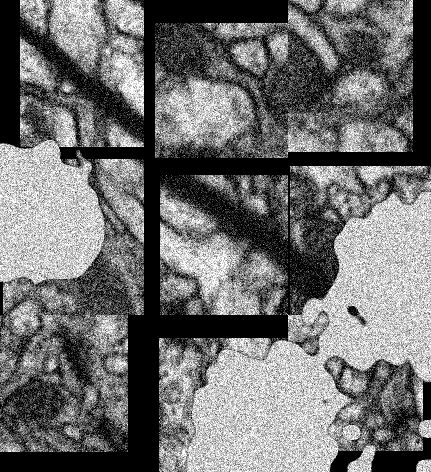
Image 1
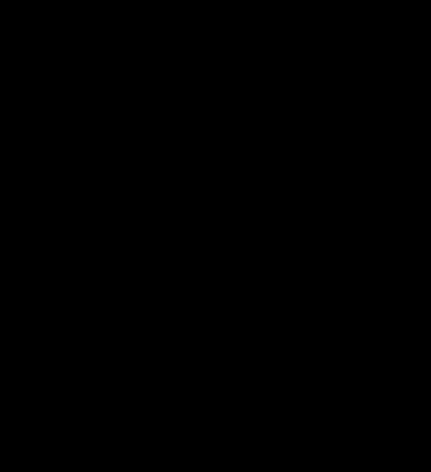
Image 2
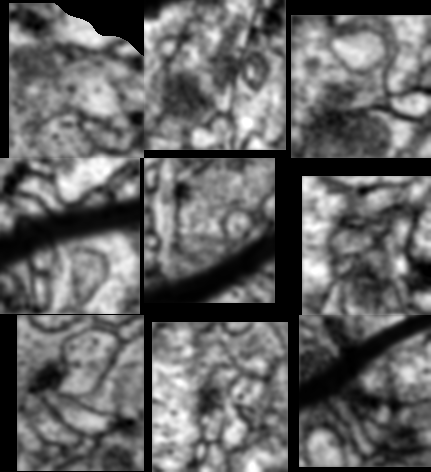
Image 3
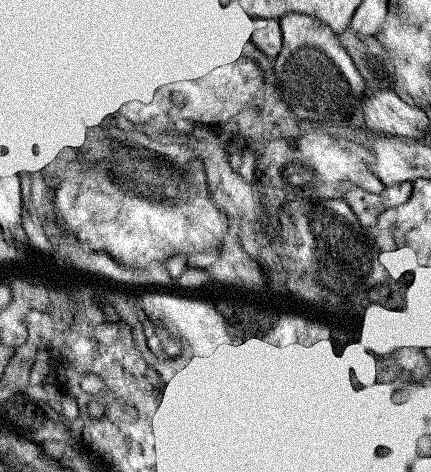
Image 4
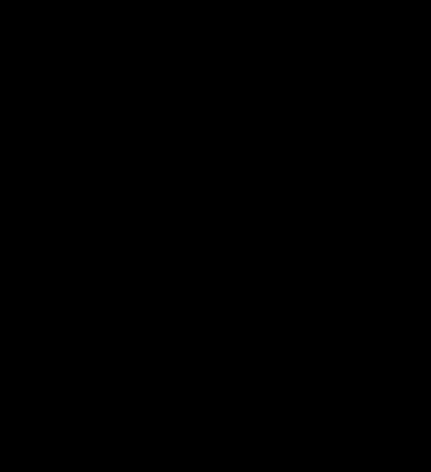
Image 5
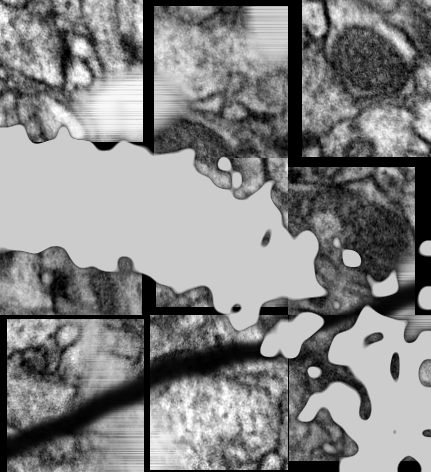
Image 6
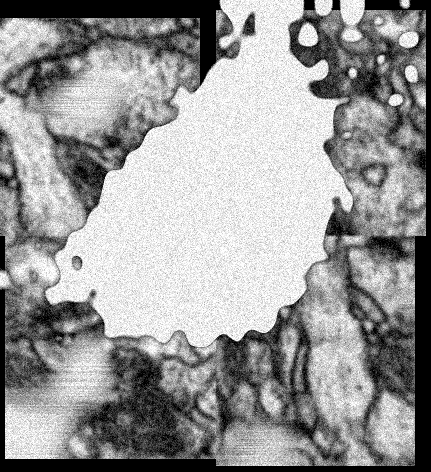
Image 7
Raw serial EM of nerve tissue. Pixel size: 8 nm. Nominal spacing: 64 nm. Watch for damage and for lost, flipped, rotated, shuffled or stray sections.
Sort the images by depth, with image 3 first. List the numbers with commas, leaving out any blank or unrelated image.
3, 6, 4, 1, 7

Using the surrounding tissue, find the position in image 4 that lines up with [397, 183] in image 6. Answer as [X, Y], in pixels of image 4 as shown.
[373, 210]

